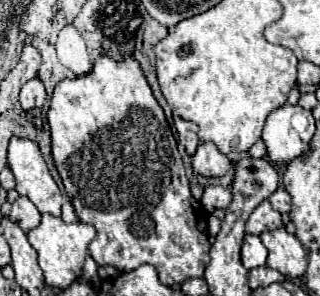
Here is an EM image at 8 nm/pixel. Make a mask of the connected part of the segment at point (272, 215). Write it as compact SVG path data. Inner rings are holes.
M264 200L256 210L250 214L246 222L246 232L248 234L262 234L266 230L276 230L282 228L282 218L280 212L276 212L268 200Z

